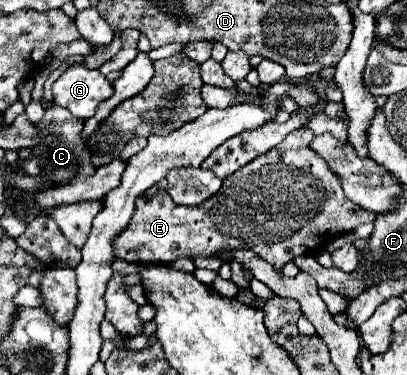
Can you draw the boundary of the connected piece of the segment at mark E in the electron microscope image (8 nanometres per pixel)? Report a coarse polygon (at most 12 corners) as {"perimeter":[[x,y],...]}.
{"perimeter":[[309,128],[197,208],[149,188],[115,256],[249,248],[281,270],[375,222]]}

